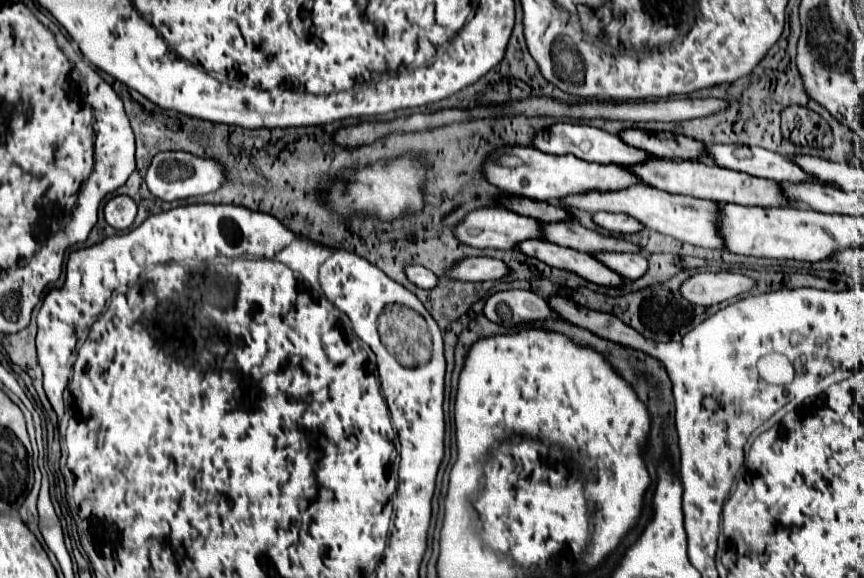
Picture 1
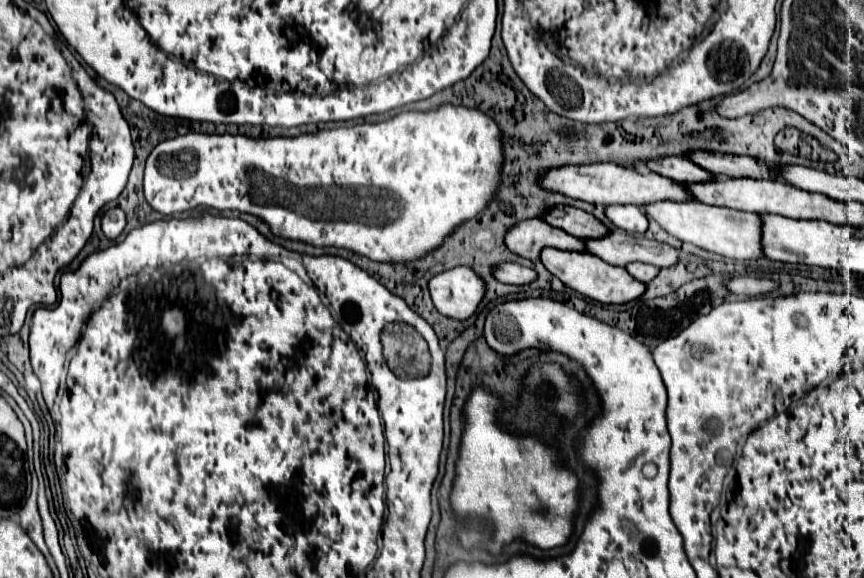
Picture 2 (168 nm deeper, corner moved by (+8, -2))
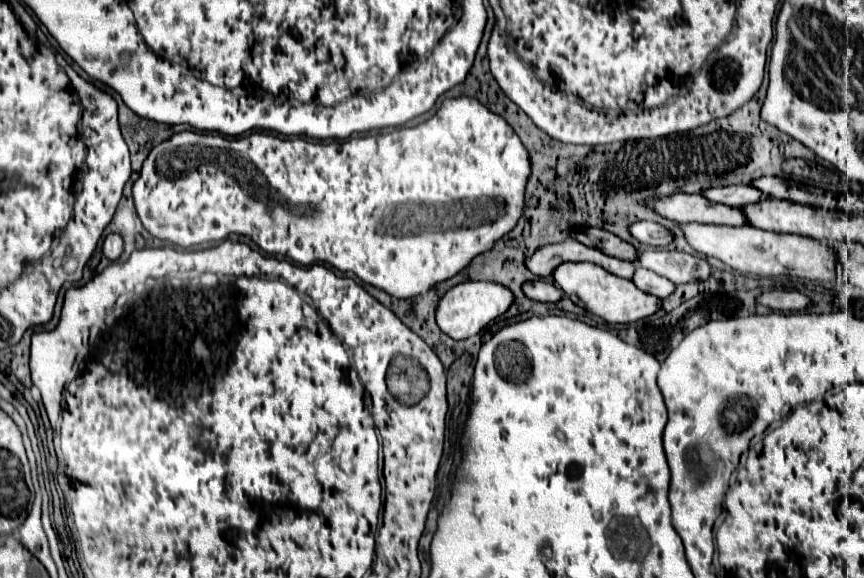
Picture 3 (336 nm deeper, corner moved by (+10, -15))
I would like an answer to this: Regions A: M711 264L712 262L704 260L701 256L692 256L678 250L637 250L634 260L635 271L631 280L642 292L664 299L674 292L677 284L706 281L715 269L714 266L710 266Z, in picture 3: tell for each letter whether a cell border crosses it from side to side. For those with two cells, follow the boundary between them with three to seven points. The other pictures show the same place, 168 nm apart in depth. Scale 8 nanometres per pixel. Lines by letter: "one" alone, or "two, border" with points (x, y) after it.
A: two, border (635, 267), (651, 269), (675, 284)

